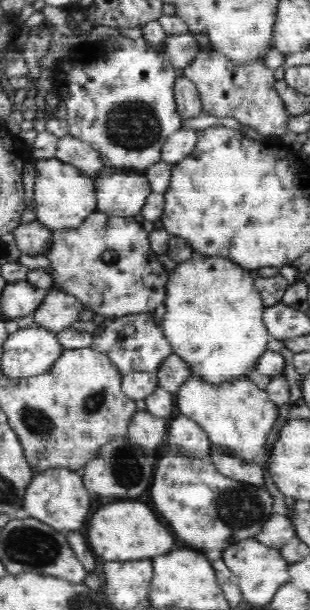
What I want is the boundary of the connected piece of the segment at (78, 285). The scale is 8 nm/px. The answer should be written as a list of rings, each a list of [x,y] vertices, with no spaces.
[[[96,211],[78,229],[52,230],[52,245],[46,256],[52,267],[53,289],[78,297],[94,314],[117,318],[145,311],[154,312],[156,307],[166,301],[171,273],[157,264],[156,254],[151,248],[149,234],[134,218],[113,218]]]

